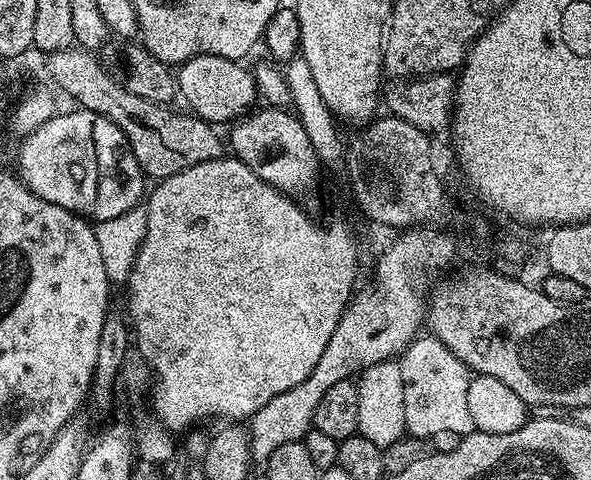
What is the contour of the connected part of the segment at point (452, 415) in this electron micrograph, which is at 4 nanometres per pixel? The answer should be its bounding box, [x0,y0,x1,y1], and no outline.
[399,336,473,438]

